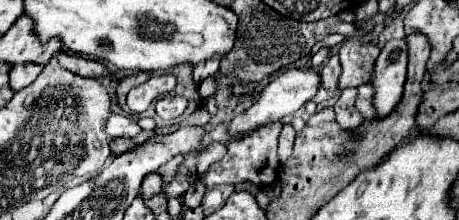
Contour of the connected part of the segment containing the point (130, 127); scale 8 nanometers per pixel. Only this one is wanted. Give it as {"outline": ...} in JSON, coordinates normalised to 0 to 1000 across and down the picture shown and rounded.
{"outline":[[[235,518],[231,555],[227,555],[227,609],[235,627],[257,627],[257,618],[296,618],[305,609],[305,582],[296,564],[292,536],[279,527],[261,527],[261,518]]]}

